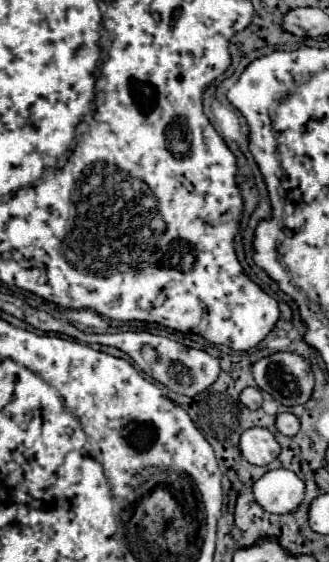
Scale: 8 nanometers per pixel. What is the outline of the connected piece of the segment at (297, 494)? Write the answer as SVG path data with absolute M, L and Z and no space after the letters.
M287 469L267 471L253 485L255 501L269 513L293 513L305 497L305 483Z

